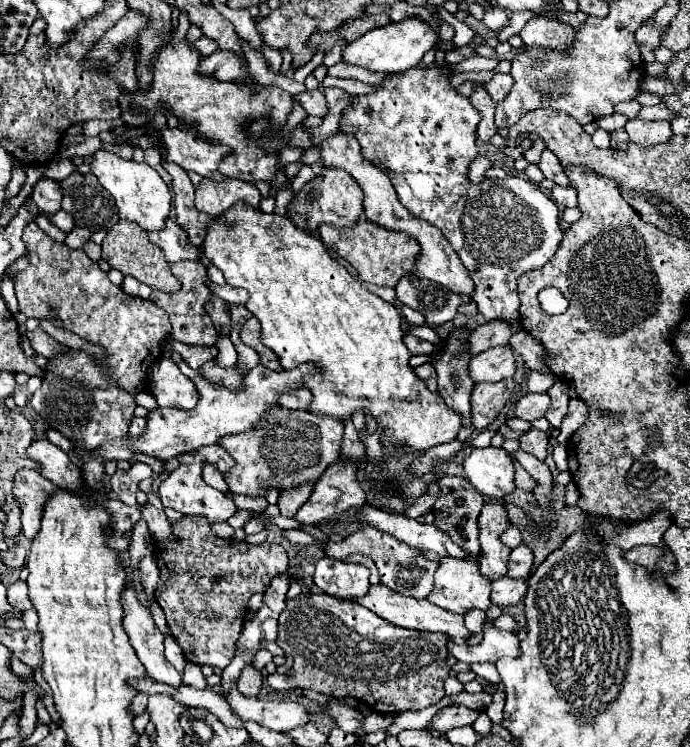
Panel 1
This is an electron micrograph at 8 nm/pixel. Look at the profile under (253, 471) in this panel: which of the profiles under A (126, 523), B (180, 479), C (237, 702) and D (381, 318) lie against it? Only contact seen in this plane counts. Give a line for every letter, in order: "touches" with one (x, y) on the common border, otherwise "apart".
A: apart
B: touches (229, 455)
C: apart
D: touches (326, 414)

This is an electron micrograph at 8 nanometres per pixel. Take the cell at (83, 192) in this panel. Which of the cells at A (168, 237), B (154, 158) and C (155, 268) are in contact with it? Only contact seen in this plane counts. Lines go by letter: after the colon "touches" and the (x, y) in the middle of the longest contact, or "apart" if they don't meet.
A: apart
B: apart
C: touches (113, 225)

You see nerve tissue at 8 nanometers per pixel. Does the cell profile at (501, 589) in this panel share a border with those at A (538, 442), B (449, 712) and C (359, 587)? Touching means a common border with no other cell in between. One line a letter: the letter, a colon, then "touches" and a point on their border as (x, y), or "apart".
A: apart
B: apart
C: apart

